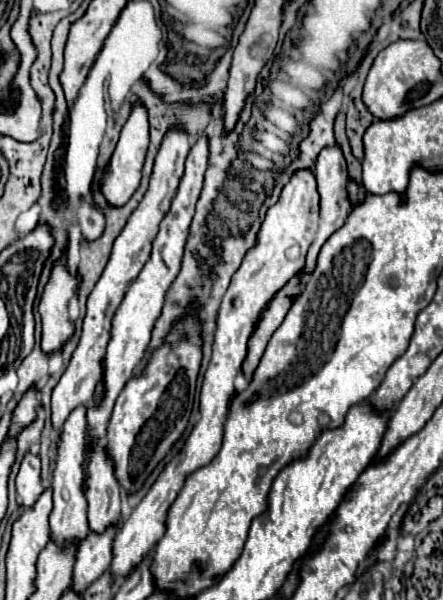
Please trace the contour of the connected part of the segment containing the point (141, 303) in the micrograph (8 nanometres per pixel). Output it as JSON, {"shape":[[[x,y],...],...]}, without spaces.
{"shape":[[[199,135],[185,159],[185,173],[179,181],[179,187],[171,201],[169,213],[163,217],[163,221],[159,225],[159,233],[153,241],[153,253],[151,253],[149,261],[145,263],[145,267],[141,269],[141,273],[137,275],[137,279],[131,281],[131,285],[125,293],[125,301],[121,301],[121,305],[113,317],[111,341],[109,341],[107,353],[105,353],[105,375],[103,375],[105,399],[99,405],[91,405],[87,411],[87,423],[89,423],[87,445],[93,445],[93,443],[99,443],[101,439],[105,439],[105,429],[107,429],[107,423],[111,417],[113,403],[115,403],[117,395],[121,393],[121,389],[125,387],[125,383],[135,373],[135,369],[139,367],[141,359],[145,357],[147,345],[151,341],[151,331],[153,331],[155,321],[159,319],[163,303],[165,303],[165,295],[181,269],[183,249],[185,249],[185,243],[189,237],[189,225],[191,225],[191,219],[195,213],[195,203],[203,189],[207,159],[209,159],[209,139],[207,139],[207,135]]]}

